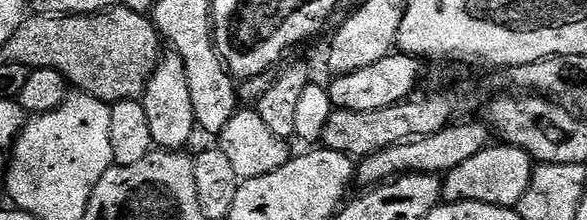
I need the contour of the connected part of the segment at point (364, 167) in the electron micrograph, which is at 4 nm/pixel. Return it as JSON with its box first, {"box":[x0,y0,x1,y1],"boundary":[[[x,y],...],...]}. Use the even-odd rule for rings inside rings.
{"box":[356,121,491,187],"boundary":[[[481,121],[461,124],[454,123],[435,135],[416,137],[413,141],[404,141],[395,147],[387,147],[383,151],[373,153],[370,157],[364,158],[356,168],[356,180],[362,181],[365,187],[372,187],[392,181],[394,177],[399,177],[402,173],[448,174],[450,169],[459,167],[459,163],[467,163],[467,159],[479,155],[479,151],[489,148],[491,144],[491,129],[486,122],[485,125]]]}

